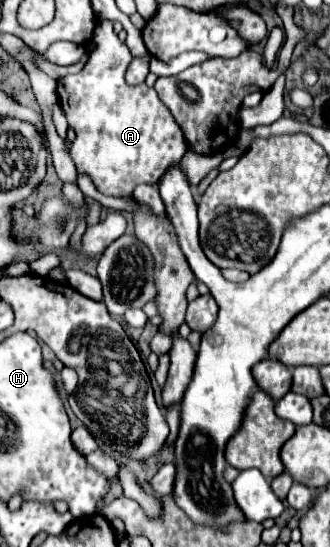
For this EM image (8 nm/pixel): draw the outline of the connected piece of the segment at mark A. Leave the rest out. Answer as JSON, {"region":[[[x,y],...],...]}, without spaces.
{"region":[[[100,21],[93,34],[96,49],[76,75],[58,81],[58,101],[76,131],[70,157],[80,175],[88,175],[94,187],[112,197],[130,197],[136,185],[156,183],[168,163],[176,163],[186,153],[186,141],[172,119],[168,107],[144,107],[144,101],[116,97],[116,81],[124,75],[124,43],[116,37],[113,22]]]}

